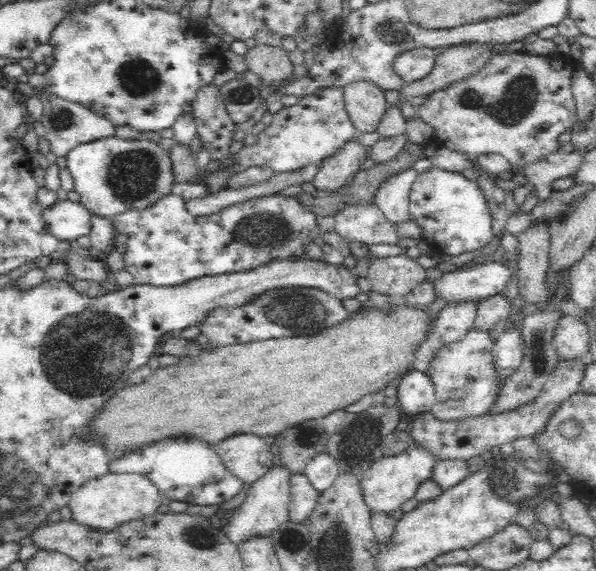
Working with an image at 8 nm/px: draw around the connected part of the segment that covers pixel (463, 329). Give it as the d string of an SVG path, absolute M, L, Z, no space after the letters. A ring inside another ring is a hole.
M455 304L441 310L429 338L414 351L410 368L425 372L433 352L444 343L463 337L473 326L478 304Z

